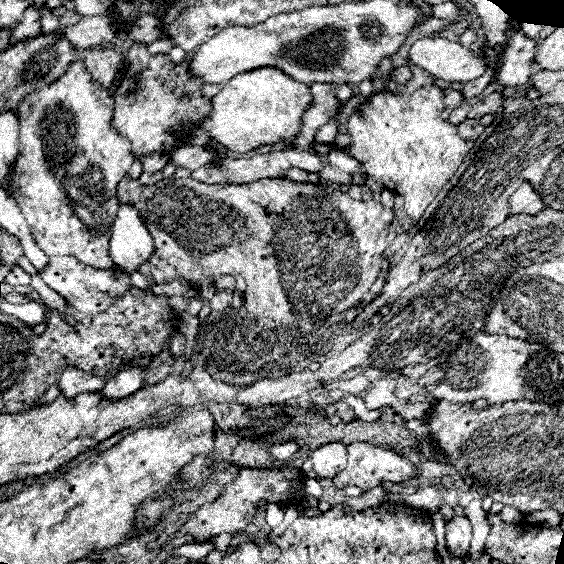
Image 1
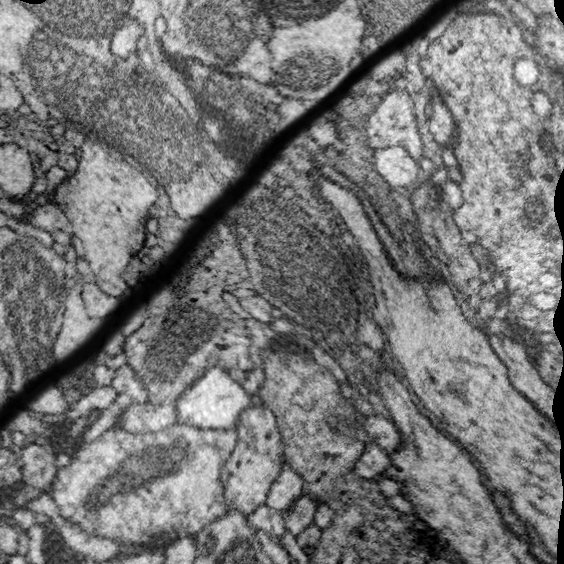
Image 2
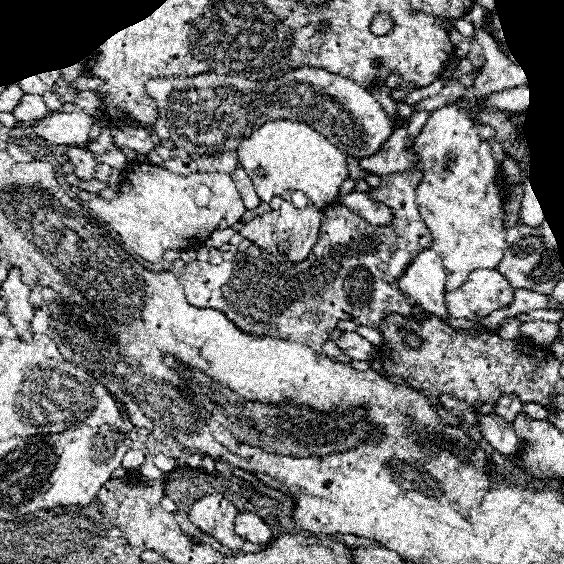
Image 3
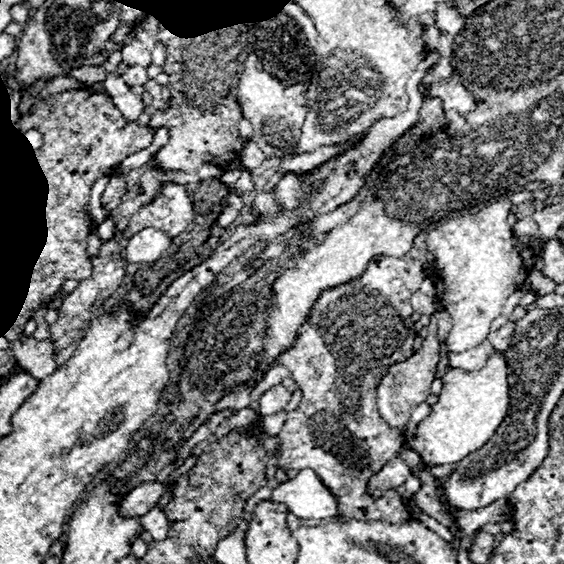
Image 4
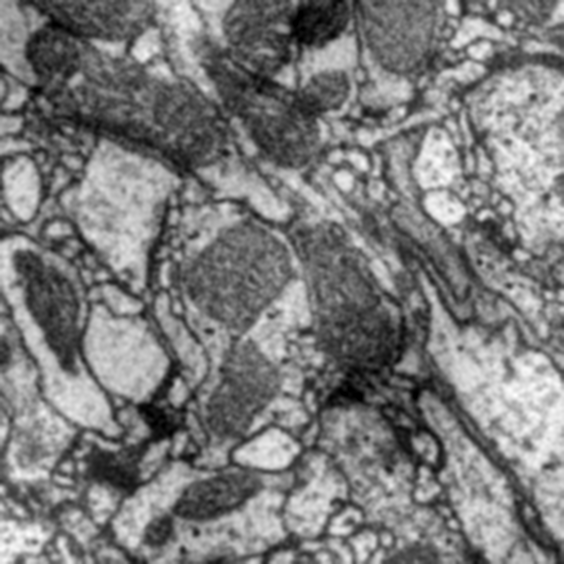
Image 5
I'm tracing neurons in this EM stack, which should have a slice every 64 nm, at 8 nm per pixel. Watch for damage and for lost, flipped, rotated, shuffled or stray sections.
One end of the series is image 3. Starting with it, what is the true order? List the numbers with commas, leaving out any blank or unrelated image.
3, 4, 2, 5, 1

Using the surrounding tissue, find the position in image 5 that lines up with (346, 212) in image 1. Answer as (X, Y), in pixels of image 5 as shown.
(194, 259)

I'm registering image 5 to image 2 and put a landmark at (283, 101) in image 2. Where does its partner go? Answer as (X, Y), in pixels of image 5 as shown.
(311, 117)

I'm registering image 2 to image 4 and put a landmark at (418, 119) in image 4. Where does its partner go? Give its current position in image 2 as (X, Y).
(156, 60)

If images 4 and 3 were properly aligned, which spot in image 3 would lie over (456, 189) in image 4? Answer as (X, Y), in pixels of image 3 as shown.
(95, 250)

